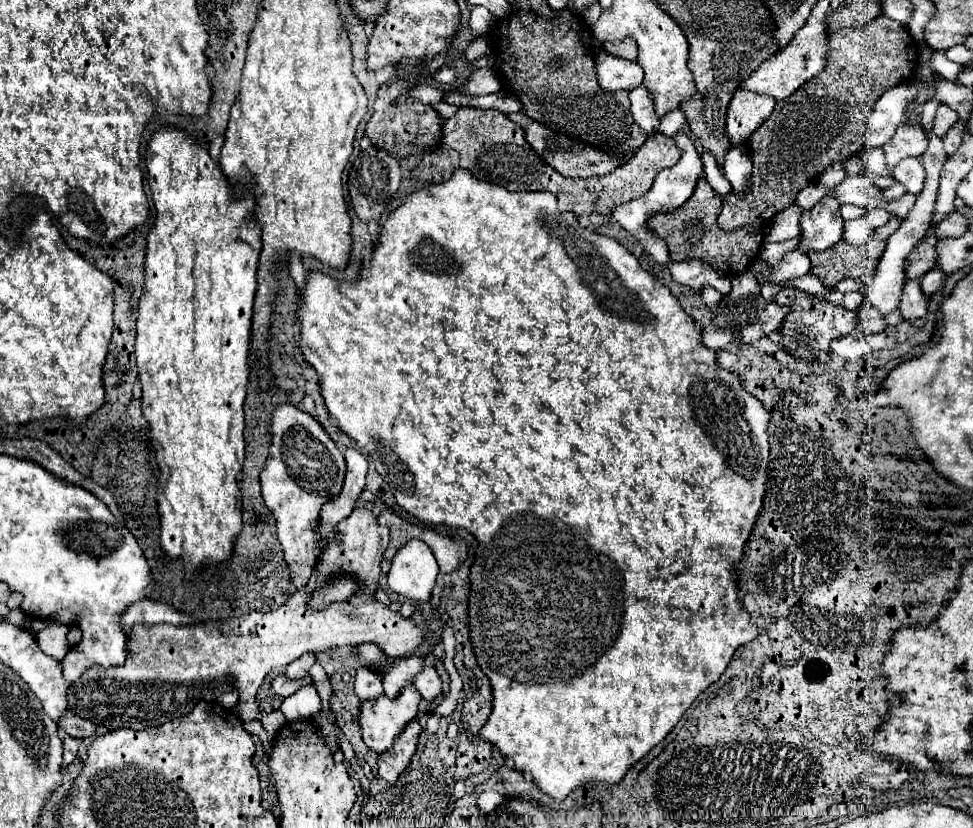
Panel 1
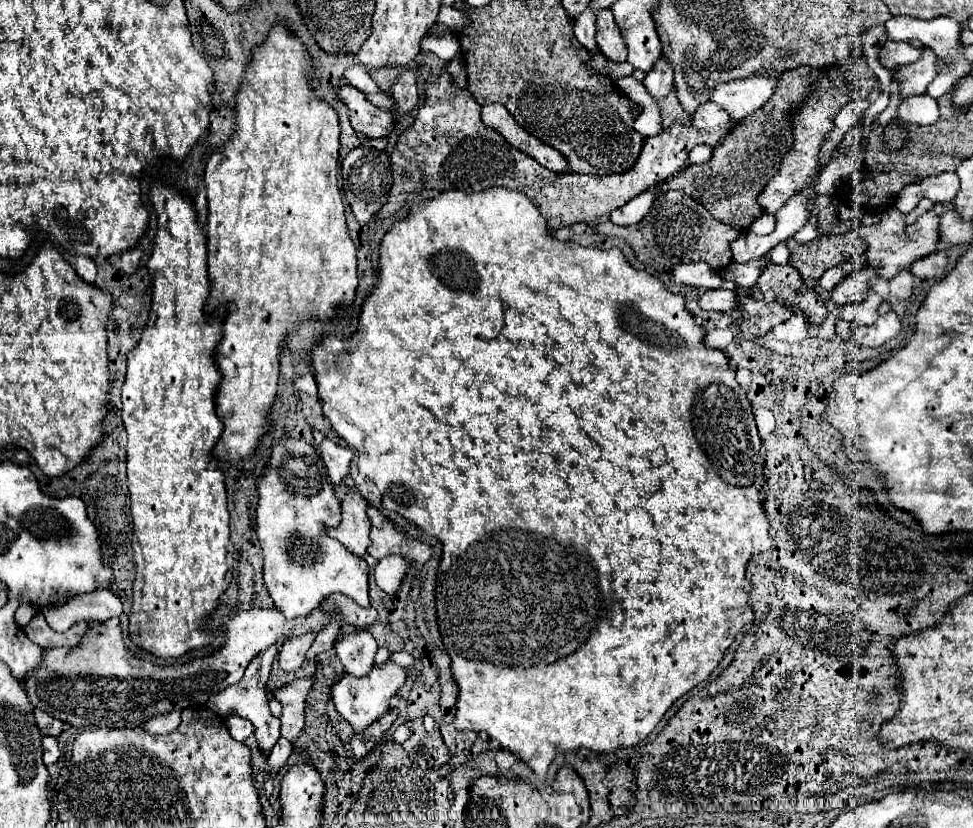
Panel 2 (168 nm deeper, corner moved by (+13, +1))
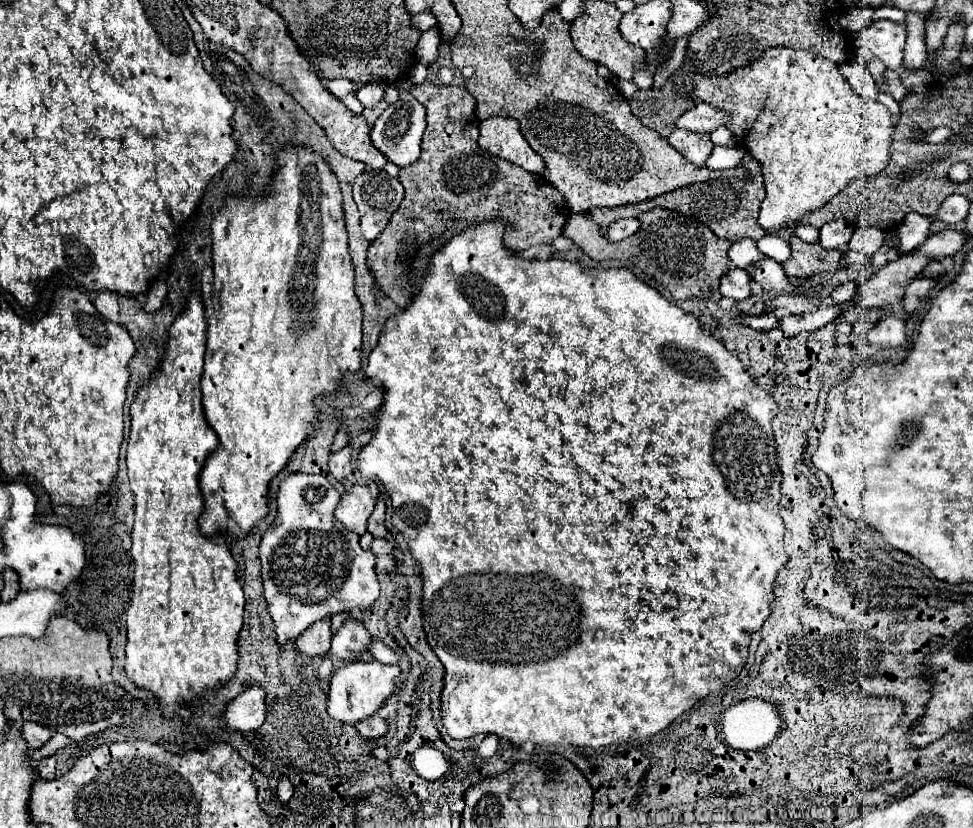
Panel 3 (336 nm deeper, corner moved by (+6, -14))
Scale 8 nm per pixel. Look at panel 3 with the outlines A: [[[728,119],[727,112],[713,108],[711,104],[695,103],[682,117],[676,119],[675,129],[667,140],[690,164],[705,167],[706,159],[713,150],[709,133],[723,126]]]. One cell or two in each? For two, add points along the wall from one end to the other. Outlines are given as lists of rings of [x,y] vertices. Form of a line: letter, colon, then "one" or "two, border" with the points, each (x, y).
A: two, border (675, 128), (692, 131), (708, 133)

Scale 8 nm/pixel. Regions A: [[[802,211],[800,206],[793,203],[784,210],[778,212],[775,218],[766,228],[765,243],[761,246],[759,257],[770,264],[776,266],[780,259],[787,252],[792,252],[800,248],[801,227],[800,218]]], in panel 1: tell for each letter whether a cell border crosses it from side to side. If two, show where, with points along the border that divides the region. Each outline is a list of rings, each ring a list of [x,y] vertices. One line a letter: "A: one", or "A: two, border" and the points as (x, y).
A: two, border (800, 235), (782, 240), (765, 243)

